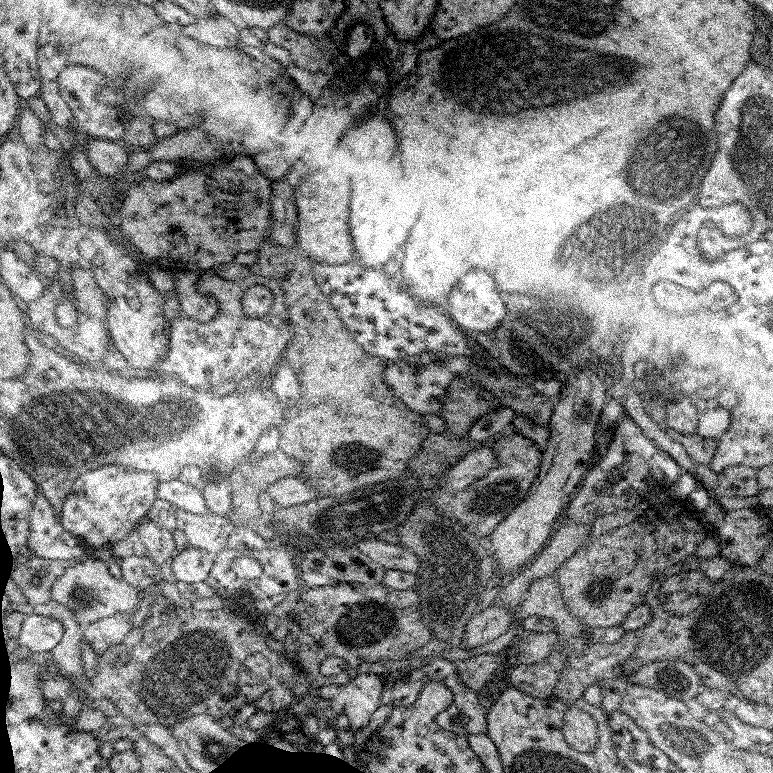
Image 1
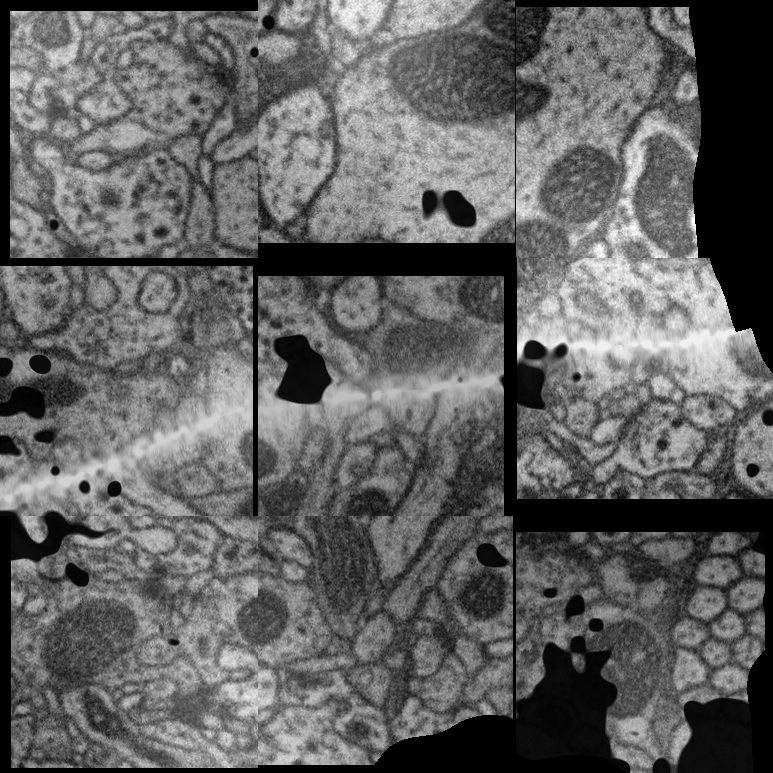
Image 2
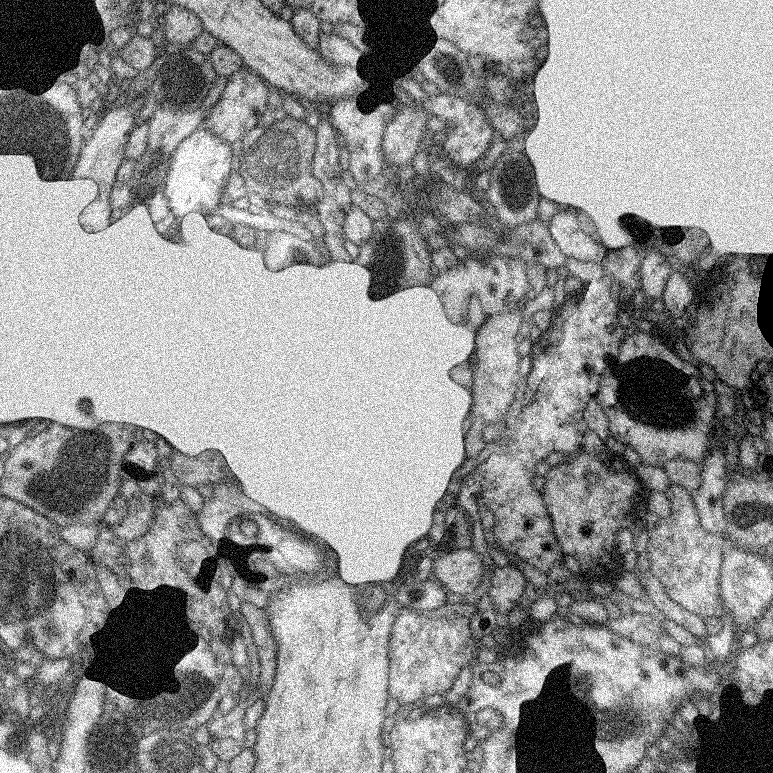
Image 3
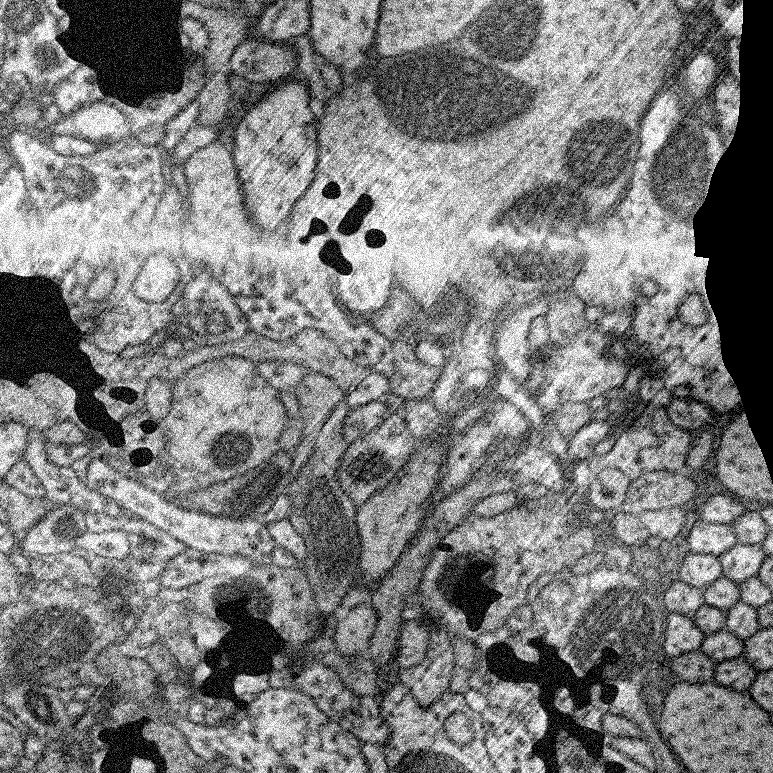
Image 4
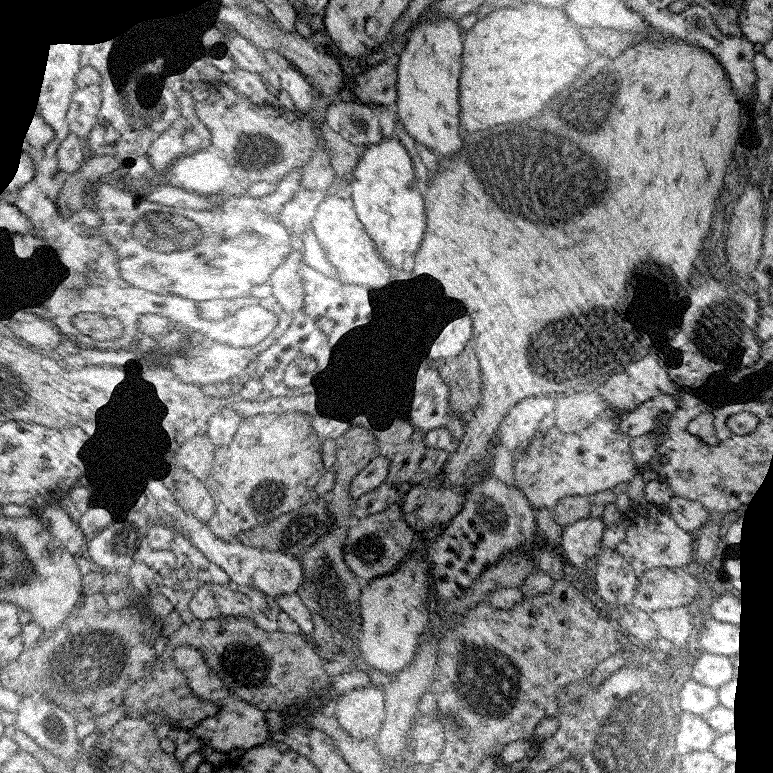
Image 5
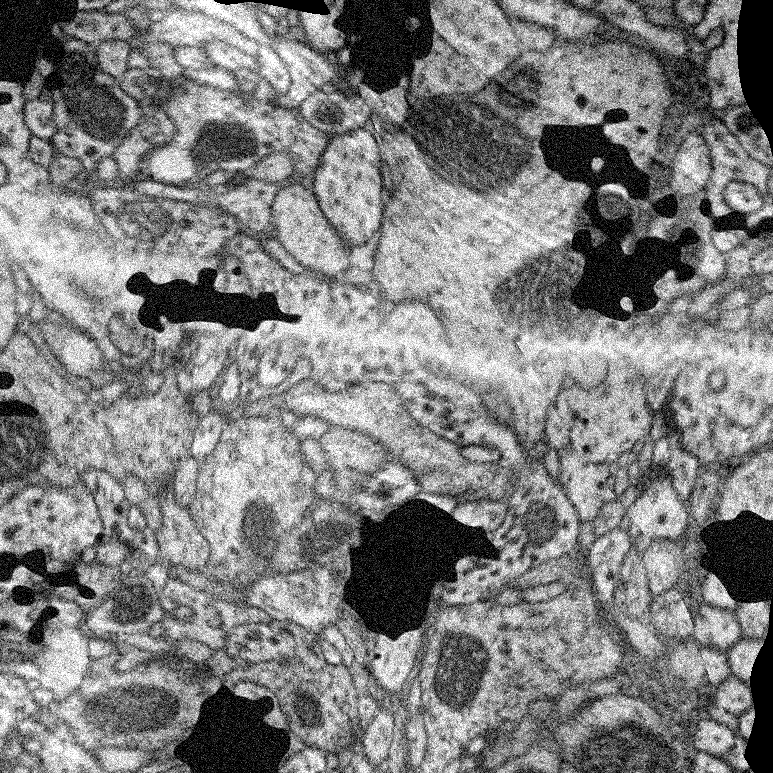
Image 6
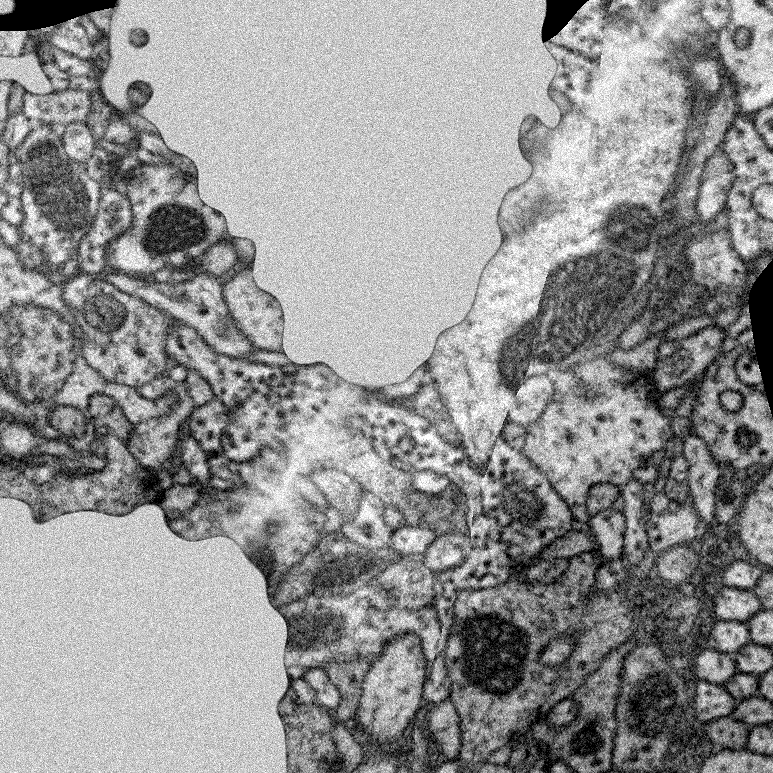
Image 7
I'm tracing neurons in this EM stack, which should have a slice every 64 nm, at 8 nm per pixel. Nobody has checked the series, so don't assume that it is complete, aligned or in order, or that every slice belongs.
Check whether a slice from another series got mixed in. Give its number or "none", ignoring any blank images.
3

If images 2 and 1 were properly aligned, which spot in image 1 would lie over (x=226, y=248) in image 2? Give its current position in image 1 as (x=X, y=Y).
(x=313, y=254)

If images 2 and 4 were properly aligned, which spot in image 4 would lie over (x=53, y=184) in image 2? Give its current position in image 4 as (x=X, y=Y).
(x=22, y=168)

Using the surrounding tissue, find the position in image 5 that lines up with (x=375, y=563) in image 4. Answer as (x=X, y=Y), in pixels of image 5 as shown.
(x=388, y=647)

